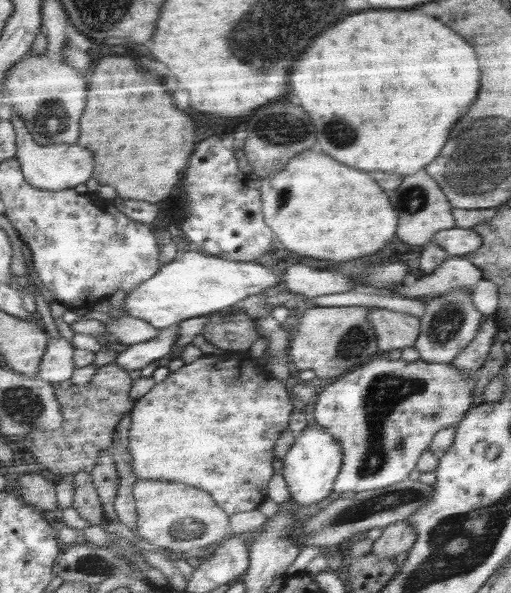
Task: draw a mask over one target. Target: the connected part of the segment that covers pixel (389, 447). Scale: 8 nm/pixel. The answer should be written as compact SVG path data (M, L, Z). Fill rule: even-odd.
M377 358L364 367L345 373L337 382L321 391L309 409L313 423L337 438L344 449L344 463L335 479L331 493L361 493L392 487L409 476L419 456L432 445L436 434L448 427L456 427L470 410L477 376L462 373L451 363L429 363Z

